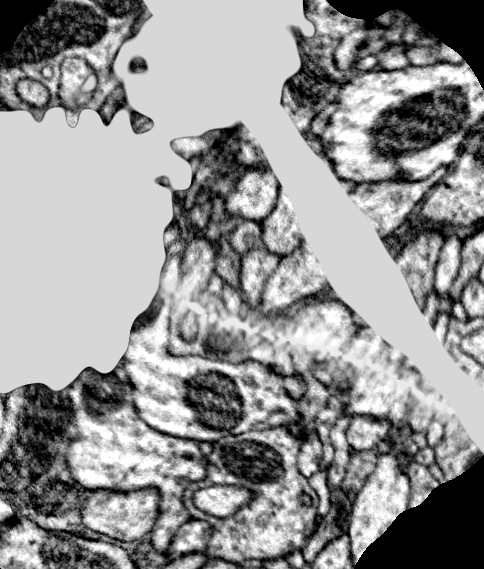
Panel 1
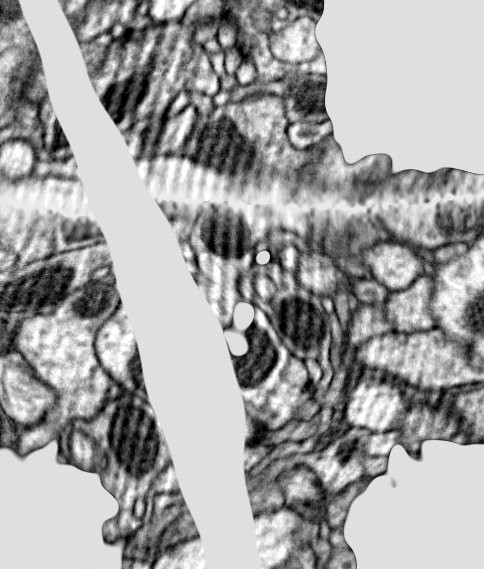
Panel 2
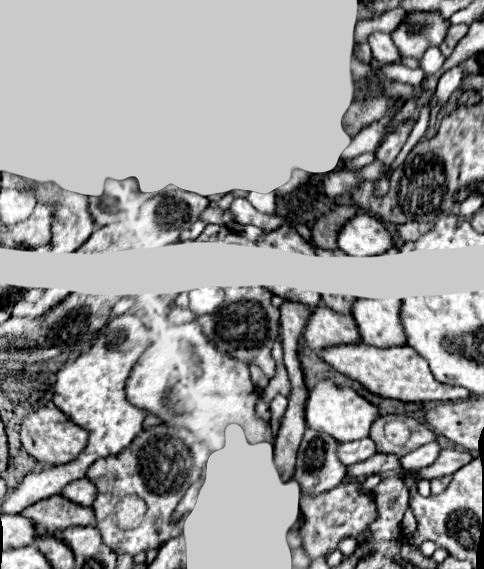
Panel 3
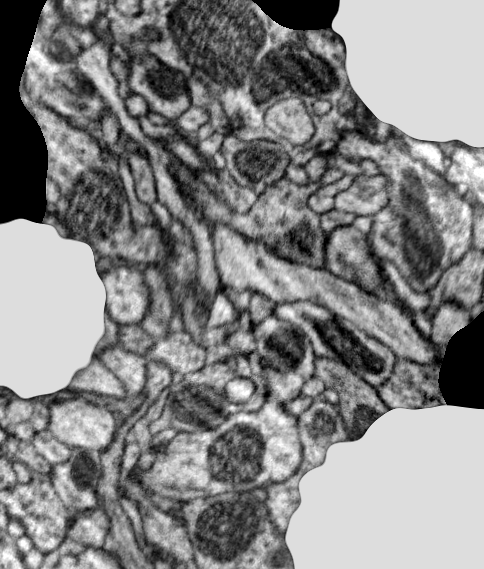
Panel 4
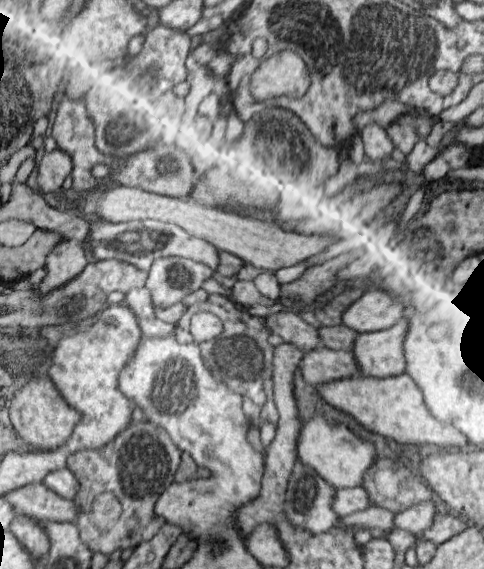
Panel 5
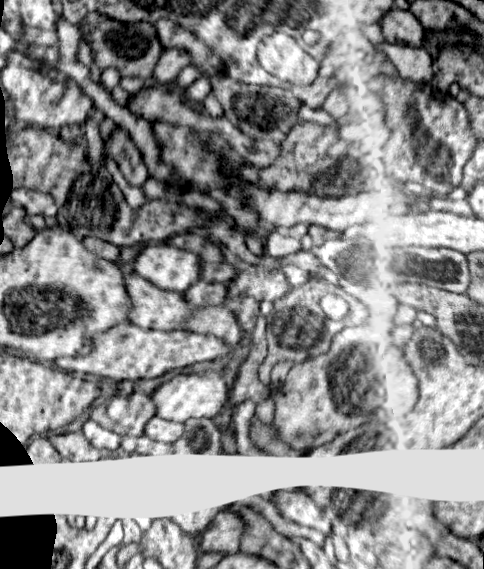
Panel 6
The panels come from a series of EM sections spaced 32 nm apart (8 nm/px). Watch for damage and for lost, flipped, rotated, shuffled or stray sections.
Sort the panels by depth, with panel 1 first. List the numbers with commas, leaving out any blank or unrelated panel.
1, 2, 6, 4, 3, 5

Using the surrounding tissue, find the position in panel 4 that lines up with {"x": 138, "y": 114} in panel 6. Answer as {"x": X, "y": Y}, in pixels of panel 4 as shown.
{"x": 158, "y": 145}

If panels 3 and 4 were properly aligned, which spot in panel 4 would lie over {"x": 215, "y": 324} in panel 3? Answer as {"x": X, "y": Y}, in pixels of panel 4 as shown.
{"x": 219, "y": 411}

